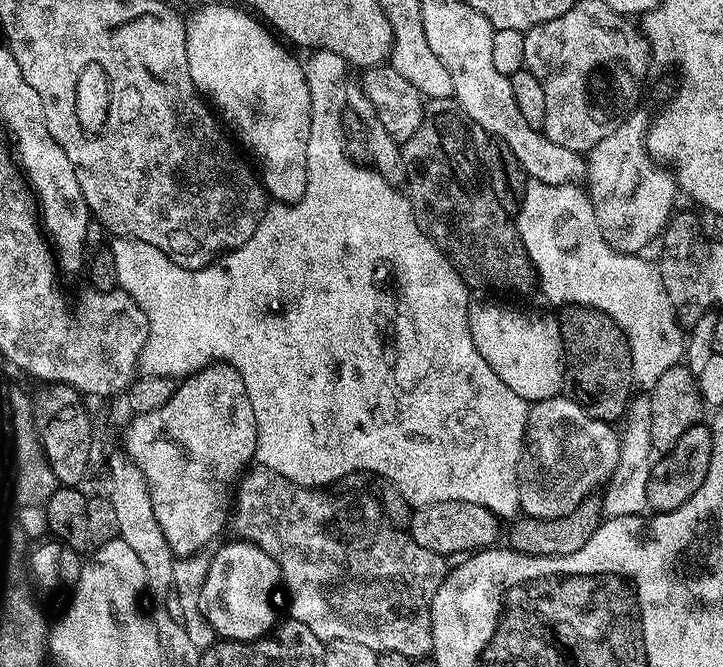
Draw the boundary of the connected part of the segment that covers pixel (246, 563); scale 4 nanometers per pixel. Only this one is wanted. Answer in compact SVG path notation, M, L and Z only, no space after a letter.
M235 538L229 544L224 544L216 553L211 553L207 564L207 572L202 586L202 611L212 626L213 633L228 634L232 628L232 620L236 624L260 624L264 620L264 611L268 608L268 595L281 583L280 567L274 558L259 545L245 538Z

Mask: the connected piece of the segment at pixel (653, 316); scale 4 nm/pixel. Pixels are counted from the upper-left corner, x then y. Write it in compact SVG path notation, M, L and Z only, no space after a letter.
M525 183L516 210L516 235L534 265L535 275L544 279L549 305L591 306L614 318L628 339L637 385L651 386L670 366L681 363L686 332L663 286L659 267L643 260L643 255L620 252L604 237L592 201L579 183Z

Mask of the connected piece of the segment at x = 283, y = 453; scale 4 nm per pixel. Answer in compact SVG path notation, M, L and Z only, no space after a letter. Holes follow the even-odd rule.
M320 46L317 48L319 48L317 52L314 53L309 60L306 60L306 63L304 64L304 77L306 78L308 89L310 90L310 138L308 139L308 145L306 146L308 181L306 182L306 190L302 194L300 200L293 204L281 204L276 202L271 206L265 207L263 216L261 216L260 221L256 224L256 228L252 231L252 237L250 237L244 244L239 244L236 248L215 257L211 262L205 263L208 264L205 268L192 268L196 266L185 266L179 259L169 256L167 252L163 252L154 246L150 246L150 242L133 240L130 236L116 236L115 239L113 239L114 242L111 241L110 247L114 254L116 283L137 300L140 304L140 308L143 309L144 313L148 316L148 337L144 343L143 350L140 352L140 362L138 365L139 371L150 376L171 377L173 375L172 372L180 372L179 374L191 373L192 367L194 367L195 364L199 364L199 359L207 359L210 355L224 355L231 357L236 364L240 364L240 370L241 372L244 372L244 379L247 380L248 386L250 386L250 392L252 392L252 402L256 405L256 417L257 420L259 420L260 428L260 452L266 454L270 469L282 474L287 480L295 481L296 484L304 485L307 481L314 480L317 476L326 473L335 476L339 481L339 475L341 472L356 474L356 472L364 471L364 474L370 474L375 469L381 469L387 472L387 483L395 484L397 490L402 493L409 505L419 506L421 504L432 504L435 500L444 499L470 500L475 504L486 506L498 518L504 518L504 516L508 516L507 518L515 517L517 513L521 511L516 463L520 460L524 440L524 430L528 425L529 401L525 399L525 397L515 393L514 390L512 390L510 386L508 386L506 382L495 373L495 370L491 368L490 363L486 362L486 358L484 358L482 354L478 352L477 347L474 346L473 339L469 339L468 329L465 327L464 319L464 289L460 285L460 280L457 280L456 273L452 272L452 268L448 266L448 263L445 263L444 257L440 256L439 252L436 252L436 249L432 248L432 245L429 244L428 240L424 240L422 226L418 226L418 222L414 218L414 210L412 209L412 204L408 201L407 195L405 195L396 184L383 176L383 174L381 174L375 167L369 166L369 168L367 168L364 164L355 164L355 162L352 161L352 156L348 153L348 144L344 141L344 107L347 109L350 104L350 87L348 88L347 80L348 70L344 66L346 60L341 53L335 52L333 48L327 46ZM272 342L300 342L302 346L272 346ZM278 352L280 352L280 354L288 352L288 354L296 354L296 356L300 356L302 372L300 372L298 378L294 378L294 380L290 378L290 380L288 380L288 376L286 376L286 380L284 380L284 374L282 374L282 382L280 382L280 376L278 376L278 380L266 376L268 370L272 370L272 368L268 366L268 364L270 364L268 358L270 358L270 356L276 356ZM286 426L288 426L288 430L290 430L290 440L266 440L266 436L268 436L268 428L270 428L270 430L272 430L272 428L286 430ZM296 426L298 426L298 440L296 440L296 436L294 436L294 440L292 440L292 428L296 428Z

